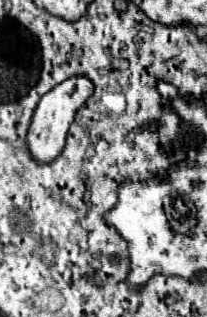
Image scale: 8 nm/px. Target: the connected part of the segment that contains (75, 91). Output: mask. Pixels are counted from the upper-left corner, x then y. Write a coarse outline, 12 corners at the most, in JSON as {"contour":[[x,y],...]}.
{"contour":[[68,78],[42,96],[26,136],[30,156],[50,164],[78,108],[94,94]]}

